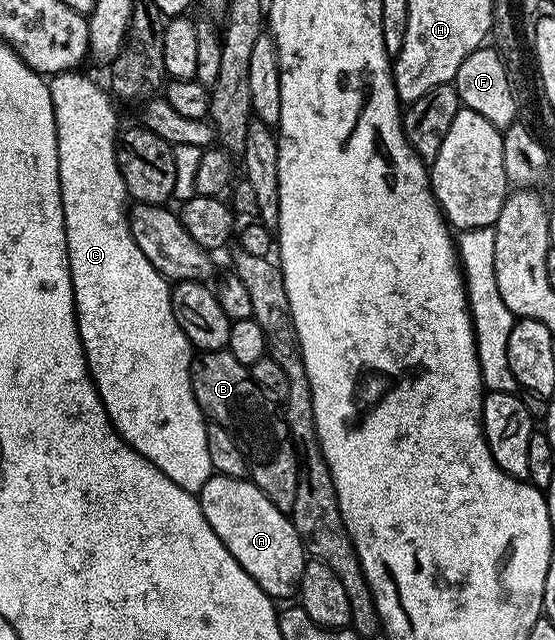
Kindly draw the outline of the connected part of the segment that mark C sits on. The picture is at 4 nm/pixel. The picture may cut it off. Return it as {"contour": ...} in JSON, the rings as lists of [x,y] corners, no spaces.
{"contour":[[[69,71],[67,73],[57,73],[51,78],[48,86],[52,96],[52,106],[54,107],[54,119],[56,120],[56,138],[58,139],[58,175],[60,176],[60,198],[62,199],[62,211],[64,212],[64,230],[66,231],[66,243],[68,244],[68,270],[72,280],[72,290],[76,300],[76,326],[80,332],[80,342],[84,348],[84,358],[88,361],[88,373],[92,376],[92,382],[96,385],[98,395],[106,407],[106,415],[112,426],[116,429],[116,434],[124,440],[131,449],[138,451],[158,471],[162,471],[178,487],[186,491],[199,494],[200,489],[210,478],[213,477],[212,464],[210,463],[210,451],[206,448],[206,431],[208,425],[204,412],[198,407],[198,403],[192,394],[192,363],[194,360],[194,346],[188,337],[178,327],[178,319],[174,319],[174,307],[172,306],[172,290],[170,283],[158,270],[142,255],[142,250],[138,248],[138,243],[134,243],[129,214],[126,210],[130,205],[130,198],[126,191],[126,183],[122,179],[122,171],[116,162],[116,113],[112,110],[113,98],[107,92],[103,93],[94,82],[88,77],[83,77],[80,71]]]}

